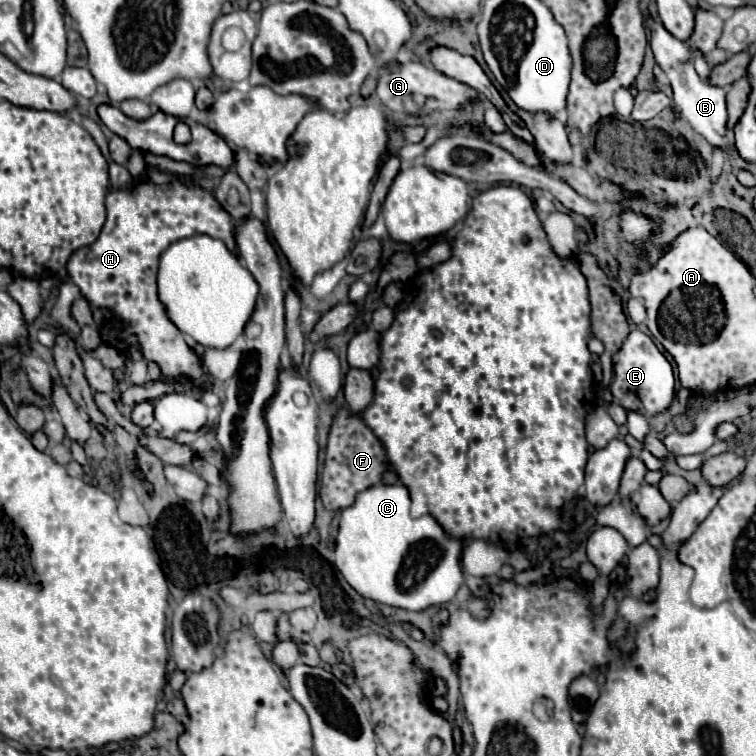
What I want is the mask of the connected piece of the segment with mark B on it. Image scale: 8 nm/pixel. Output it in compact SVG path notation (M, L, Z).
M654 20L650 22L650 28L652 28L652 38L650 38L650 46L652 46L652 52L654 52L654 58L658 62L658 66L662 68L662 72L668 76L670 80L670 86L672 86L672 92L674 92L674 104L680 108L682 116L690 122L690 126L702 134L712 146L720 148L724 154L730 154L732 148L730 148L730 138L728 138L728 112L726 112L726 92L724 88L720 86L712 86L712 84L704 84L690 58L692 58L692 52L690 48L674 38L670 32L666 32L666 28L660 24L660 20Z

